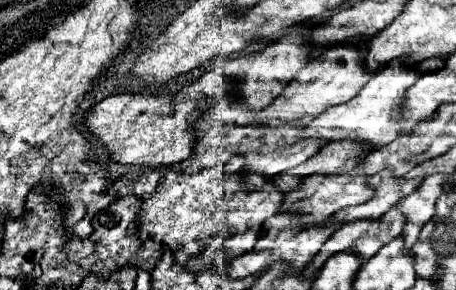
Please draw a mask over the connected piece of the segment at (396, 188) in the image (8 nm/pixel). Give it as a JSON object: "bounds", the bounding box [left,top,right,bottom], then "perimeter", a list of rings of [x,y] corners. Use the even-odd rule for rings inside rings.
{"bounds":[330,170,418,224],"perimeter":[[[382,170],[376,176],[372,176],[370,186],[376,190],[374,196],[358,206],[348,206],[338,210],[330,220],[338,220],[340,224],[348,224],[354,220],[378,220],[384,216],[398,200],[402,200],[406,194],[414,192],[418,188],[418,182],[394,178],[390,170]]]}

